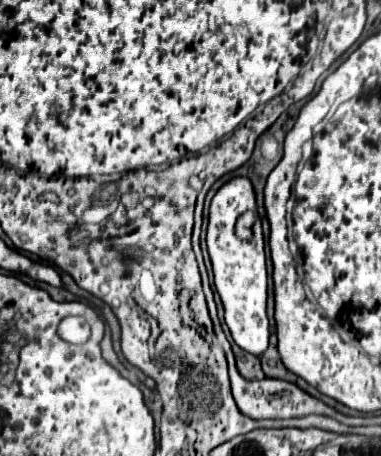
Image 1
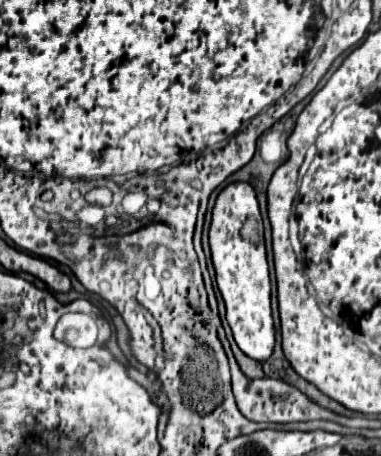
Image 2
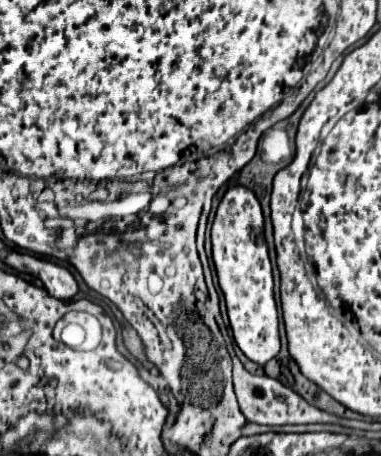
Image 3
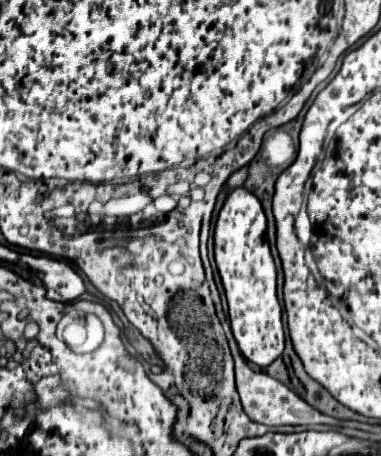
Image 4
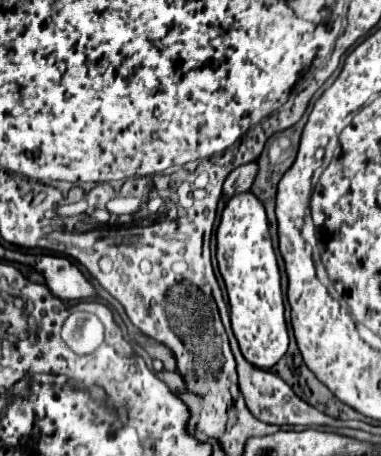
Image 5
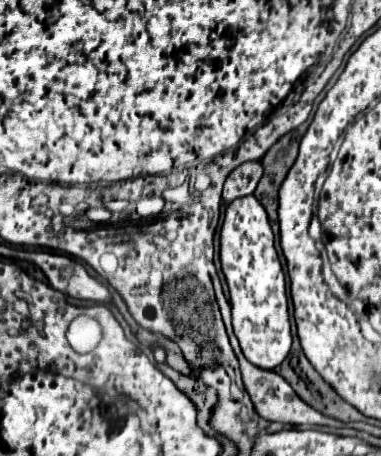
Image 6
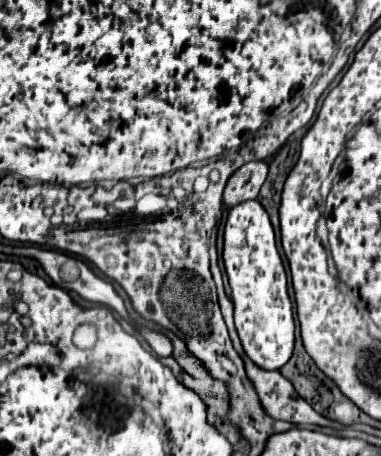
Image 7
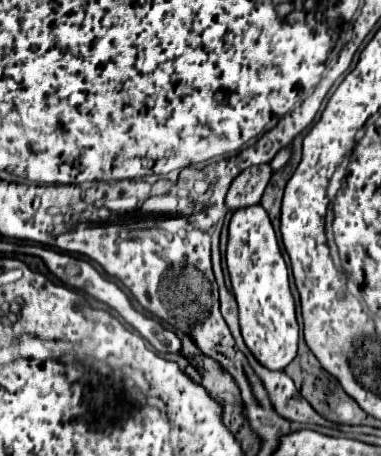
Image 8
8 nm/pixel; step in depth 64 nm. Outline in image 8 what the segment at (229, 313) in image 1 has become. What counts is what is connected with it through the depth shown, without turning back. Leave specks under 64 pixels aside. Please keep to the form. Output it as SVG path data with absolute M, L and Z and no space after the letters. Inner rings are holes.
M256 204L240 208L230 220L226 262L232 292L238 300L240 328L246 346L270 370L284 370L298 354L296 304L290 292L288 266L282 258L276 232L266 210Z

